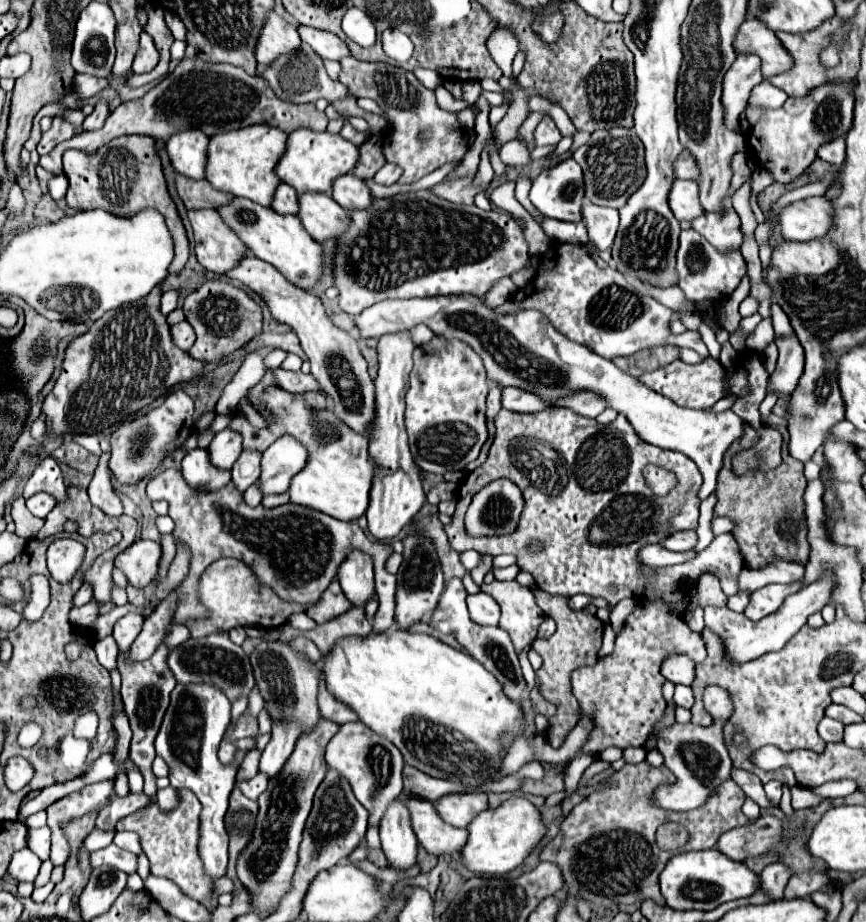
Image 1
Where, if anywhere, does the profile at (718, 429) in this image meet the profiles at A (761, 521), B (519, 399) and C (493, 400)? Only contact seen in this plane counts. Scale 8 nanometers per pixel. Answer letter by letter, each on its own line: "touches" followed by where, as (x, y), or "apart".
A: touches (724, 454)
B: touches (529, 391)
C: touches (495, 384)

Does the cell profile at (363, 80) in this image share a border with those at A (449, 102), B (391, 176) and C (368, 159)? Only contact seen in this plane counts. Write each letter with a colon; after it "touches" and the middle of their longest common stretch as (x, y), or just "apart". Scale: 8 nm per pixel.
A: touches (440, 106)
B: touches (399, 167)
C: touches (383, 152)

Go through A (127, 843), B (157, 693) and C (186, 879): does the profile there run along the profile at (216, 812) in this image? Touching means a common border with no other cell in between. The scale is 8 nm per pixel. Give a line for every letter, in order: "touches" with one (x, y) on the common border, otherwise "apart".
A: apart
B: touches (159, 728)
C: touches (198, 834)

